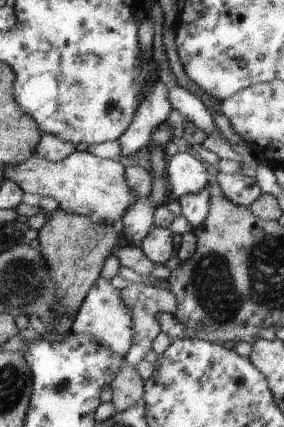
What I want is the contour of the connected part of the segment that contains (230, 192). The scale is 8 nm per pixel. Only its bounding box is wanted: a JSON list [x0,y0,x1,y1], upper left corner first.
[213,172,261,207]

